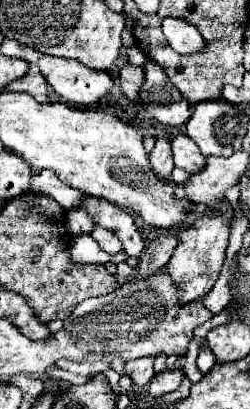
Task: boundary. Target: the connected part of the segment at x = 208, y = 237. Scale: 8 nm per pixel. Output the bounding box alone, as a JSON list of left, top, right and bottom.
[165,216,231,304]

